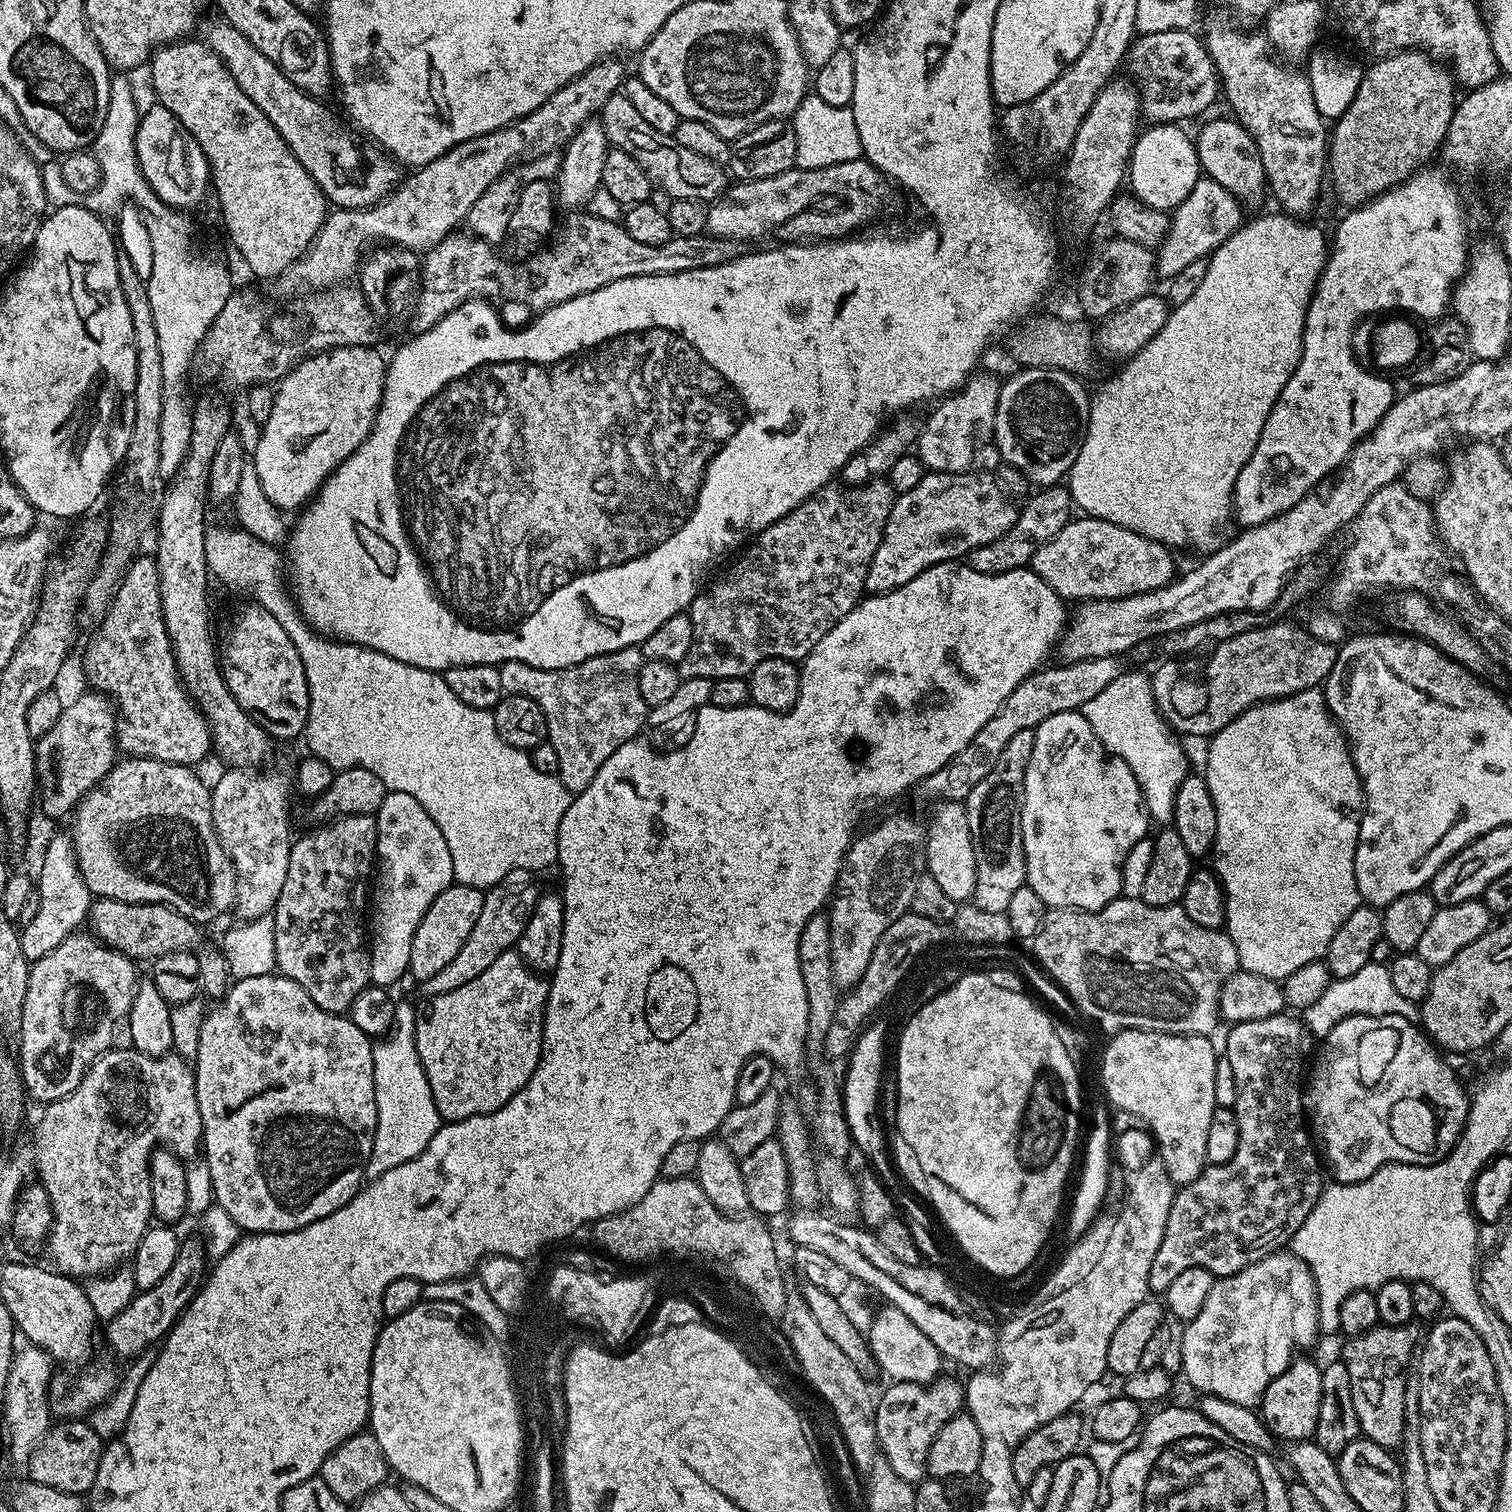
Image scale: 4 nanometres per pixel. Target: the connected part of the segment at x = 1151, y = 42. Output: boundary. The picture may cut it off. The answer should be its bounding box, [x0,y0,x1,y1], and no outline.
[1130,29,1222,124]

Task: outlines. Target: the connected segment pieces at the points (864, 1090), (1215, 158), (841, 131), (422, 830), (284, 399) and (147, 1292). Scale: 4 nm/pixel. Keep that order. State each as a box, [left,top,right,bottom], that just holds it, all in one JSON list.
[[841,1019,898,1190],[1194,120,1266,202],[790,94,865,167],[370,792,454,989],[250,346,386,513],[107,1239,206,1358]]

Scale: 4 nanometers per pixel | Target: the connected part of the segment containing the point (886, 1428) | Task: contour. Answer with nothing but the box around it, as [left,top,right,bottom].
[876,1375,965,1485]

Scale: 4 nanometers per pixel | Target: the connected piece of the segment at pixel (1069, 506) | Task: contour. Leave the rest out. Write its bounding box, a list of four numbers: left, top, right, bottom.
[966,487,1074,574]

